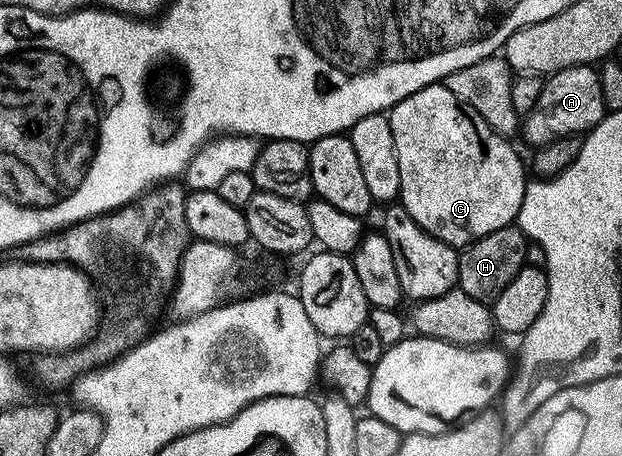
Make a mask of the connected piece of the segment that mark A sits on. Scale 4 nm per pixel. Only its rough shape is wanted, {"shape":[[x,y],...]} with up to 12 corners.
{"shape":[[595,66],[544,79],[522,119],[533,148],[605,122]]}

